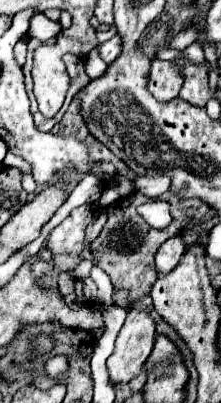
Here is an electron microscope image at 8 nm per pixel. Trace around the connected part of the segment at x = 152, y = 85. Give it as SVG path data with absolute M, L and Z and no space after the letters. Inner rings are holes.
M154 59L148 77L148 89L158 101L170 101L178 97L182 87L182 75L170 61Z

